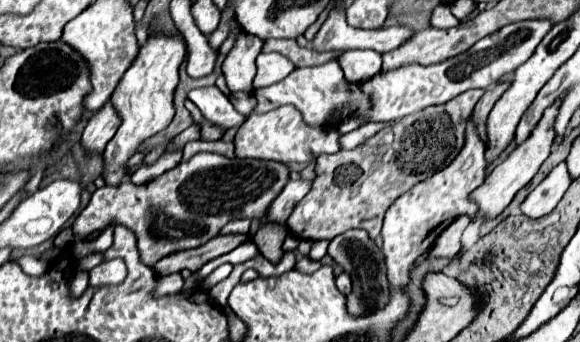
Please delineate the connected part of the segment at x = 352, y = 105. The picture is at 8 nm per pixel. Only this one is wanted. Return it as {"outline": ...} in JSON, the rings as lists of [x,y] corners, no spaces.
{"outline":[[[524,20],[524,22],[508,24],[498,32],[478,40],[468,52],[456,58],[432,66],[420,66],[420,64],[402,66],[398,70],[374,76],[362,84],[346,82],[342,68],[338,66],[336,60],[330,60],[314,68],[296,68],[278,84],[254,90],[256,96],[254,112],[264,114],[278,106],[292,104],[300,110],[304,122],[312,128],[338,128],[354,118],[362,118],[364,124],[392,122],[408,114],[420,112],[428,106],[444,104],[466,90],[490,88],[504,74],[510,74],[520,64],[524,64],[534,54],[536,46],[542,42],[548,30],[550,30],[548,20]]]}

